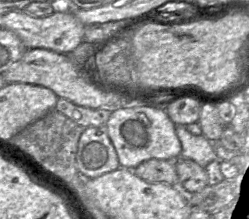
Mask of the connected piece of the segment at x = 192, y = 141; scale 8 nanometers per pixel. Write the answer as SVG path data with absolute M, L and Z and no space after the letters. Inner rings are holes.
M176 125L175 132L181 143L180 158L192 160L203 168L217 160L214 144L203 135L193 135L183 125Z

